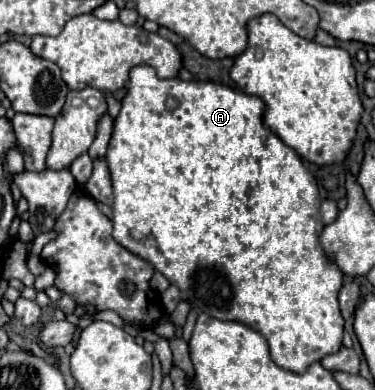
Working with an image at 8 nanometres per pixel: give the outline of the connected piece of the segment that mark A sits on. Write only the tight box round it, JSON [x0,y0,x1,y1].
[106,66,344,372]

